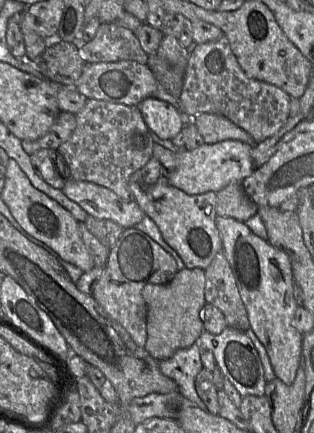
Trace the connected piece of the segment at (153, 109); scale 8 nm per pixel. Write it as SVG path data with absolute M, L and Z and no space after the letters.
M155 97L143 99L139 111L149 130L163 140L171 140L184 126L179 111L170 103Z

